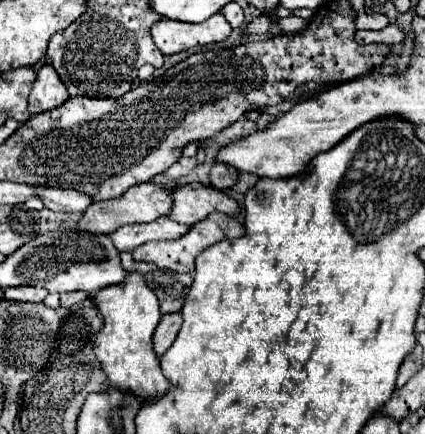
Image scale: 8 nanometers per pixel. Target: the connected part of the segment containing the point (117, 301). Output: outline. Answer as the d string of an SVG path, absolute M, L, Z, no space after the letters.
M129 273L121 285L105 287L93 295L95 305L103 315L103 327L95 335L93 351L101 361L101 369L109 381L109 387L127 389L143 403L159 399L169 389L169 379L161 373L159 359L153 353L151 337L161 319L157 295L141 281L139 273Z

